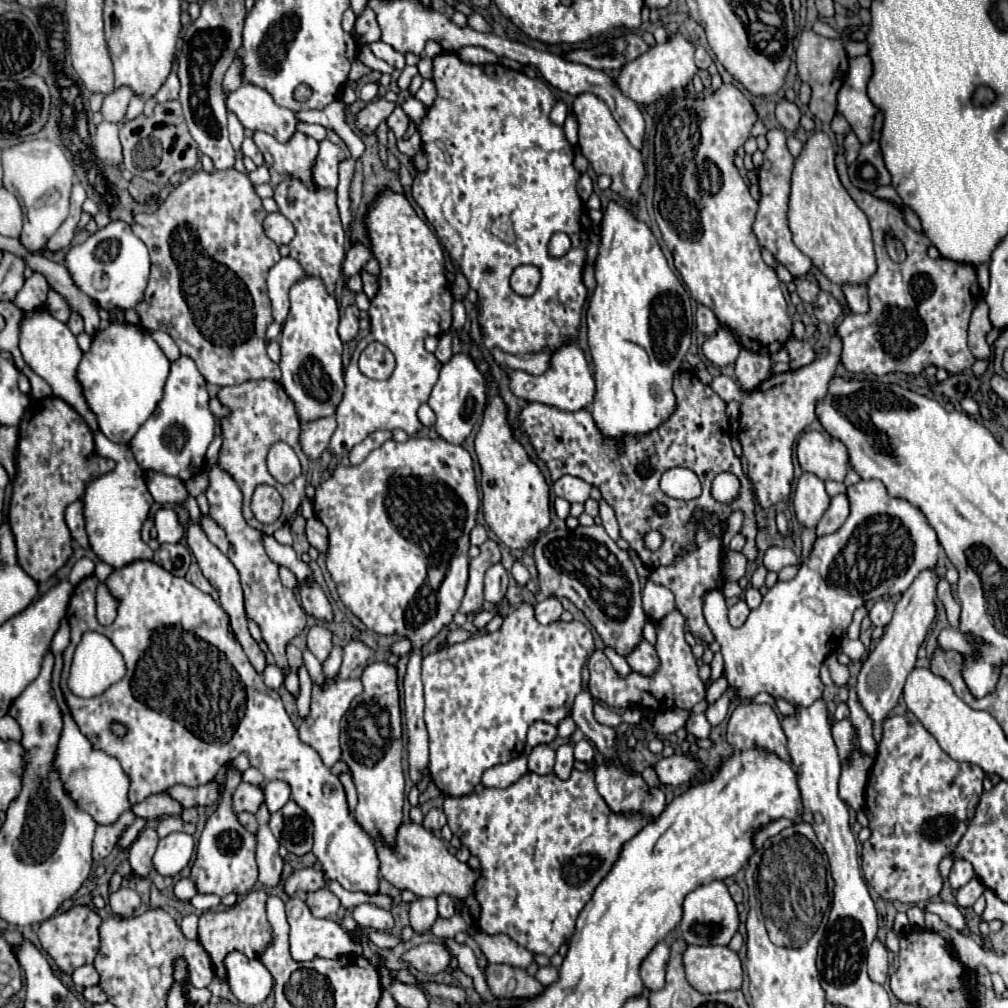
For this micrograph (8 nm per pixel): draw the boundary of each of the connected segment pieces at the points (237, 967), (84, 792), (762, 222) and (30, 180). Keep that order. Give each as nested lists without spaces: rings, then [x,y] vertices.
[[[231,951],[223,959],[227,985],[231,993],[245,1005],[259,1005],[273,991],[273,977],[259,959],[247,959],[239,951]]]
[[[61,619],[61,625],[55,633],[55,637],[51,639],[51,653],[55,655],[55,669],[53,669],[53,693],[55,699],[63,711],[63,733],[61,733],[61,741],[59,741],[59,749],[55,755],[55,769],[59,769],[59,775],[63,777],[63,785],[67,789],[67,793],[71,793],[71,797],[75,797],[75,801],[79,803],[79,807],[83,811],[87,811],[97,823],[101,825],[109,825],[113,821],[117,821],[117,817],[123,811],[131,809],[131,803],[127,801],[127,791],[129,791],[129,781],[127,775],[123,773],[119,761],[115,761],[115,757],[109,757],[105,753],[99,753],[95,749],[91,749],[91,743],[87,741],[87,737],[83,737],[83,733],[79,731],[79,727],[75,725],[67,703],[63,699],[63,693],[59,689],[59,671],[63,665],[63,651],[69,645],[69,625],[67,619]]]
[[[771,129],[767,131],[767,141],[769,147],[765,151],[765,163],[759,169],[759,189],[761,189],[761,199],[759,199],[759,211],[757,219],[753,225],[753,233],[759,239],[761,247],[767,247],[777,261],[781,261],[793,277],[803,277],[811,269],[811,259],[803,255],[793,239],[791,231],[787,225],[787,203],[789,203],[789,191],[791,191],[791,173],[793,173],[793,157],[785,145],[785,133],[783,129]]]
[[[33,139],[19,145],[13,145],[3,151],[3,185],[9,189],[21,209],[23,209],[23,233],[21,243],[29,251],[43,249],[49,237],[59,229],[69,213],[69,195],[71,195],[71,181],[73,181],[73,167],[67,161],[63,147],[55,145],[47,139]]]

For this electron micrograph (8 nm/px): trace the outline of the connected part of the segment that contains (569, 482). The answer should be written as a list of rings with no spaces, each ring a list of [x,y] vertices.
[[[563,475],[561,479],[557,479],[553,483],[553,491],[555,491],[557,497],[567,499],[569,503],[585,503],[589,499],[591,485],[585,483],[583,479],[579,479],[579,477]]]

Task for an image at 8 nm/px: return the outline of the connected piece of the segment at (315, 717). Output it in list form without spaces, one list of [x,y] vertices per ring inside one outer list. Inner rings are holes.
[[[333,647],[329,659],[323,663],[323,669],[327,673],[327,683],[325,687],[313,687],[313,699],[311,699],[311,713],[303,719],[301,727],[299,727],[299,739],[307,745],[311,745],[325,767],[333,767],[335,761],[341,759],[341,749],[339,749],[339,721],[345,715],[345,711],[349,709],[349,703],[363,691],[363,685],[359,679],[347,679],[347,681],[333,681],[335,673],[339,671],[343,659],[343,649],[341,647]]]

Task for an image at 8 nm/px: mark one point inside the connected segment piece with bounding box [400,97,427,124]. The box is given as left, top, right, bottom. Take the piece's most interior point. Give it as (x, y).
(413, 107)

